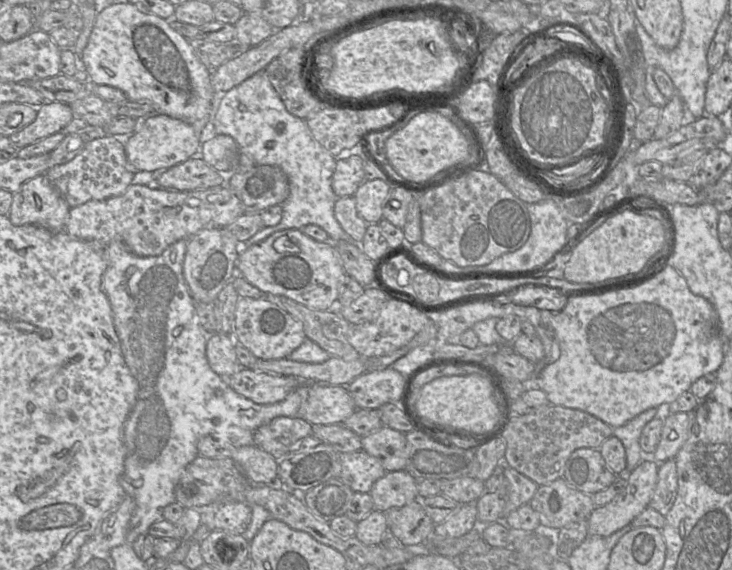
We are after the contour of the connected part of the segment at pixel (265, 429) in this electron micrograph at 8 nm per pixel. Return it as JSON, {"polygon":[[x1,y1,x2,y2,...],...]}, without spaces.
{"polygon":[[277,417,254,432,254,445,277,460,312,434,313,425,303,418]]}

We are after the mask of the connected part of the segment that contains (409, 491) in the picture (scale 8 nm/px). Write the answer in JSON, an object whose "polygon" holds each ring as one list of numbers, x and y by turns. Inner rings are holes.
{"polygon":[[405,470,387,472,369,491,374,510,386,512,420,499,417,484]]}

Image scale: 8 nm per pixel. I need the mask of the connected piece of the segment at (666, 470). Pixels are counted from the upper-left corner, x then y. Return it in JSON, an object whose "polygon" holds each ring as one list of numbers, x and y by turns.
{"polygon":[[675,460,659,463,658,480,649,507,666,516,674,504,678,490]]}

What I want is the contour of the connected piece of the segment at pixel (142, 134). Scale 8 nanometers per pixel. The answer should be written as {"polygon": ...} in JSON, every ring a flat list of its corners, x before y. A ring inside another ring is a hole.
{"polygon":[[162,114,143,119,139,128,126,137,124,141,128,162,136,172,161,172,199,155,202,144,202,134,195,130,192,125,184,121]]}

